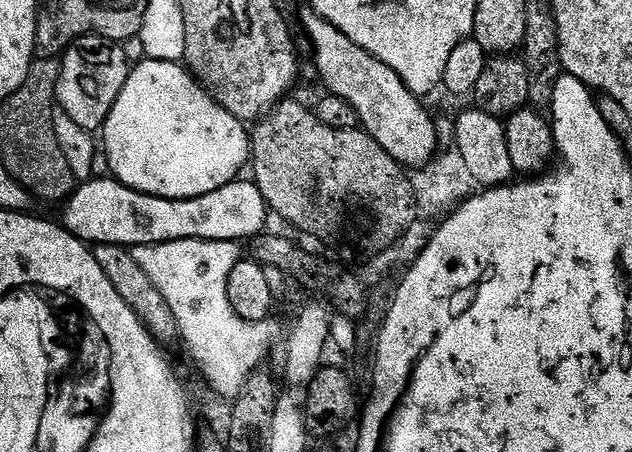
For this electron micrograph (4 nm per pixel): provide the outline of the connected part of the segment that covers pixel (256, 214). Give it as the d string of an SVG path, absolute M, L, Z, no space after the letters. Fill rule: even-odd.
M91 178L75 187L69 200L61 205L60 223L66 231L87 245L163 244L177 240L249 241L267 231L268 209L264 194L250 178L239 178L212 190L212 194L191 200L169 200L132 190L118 180Z

